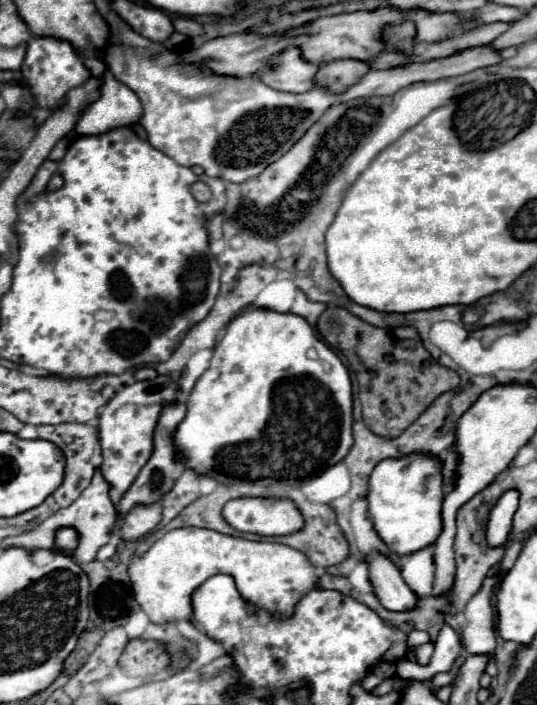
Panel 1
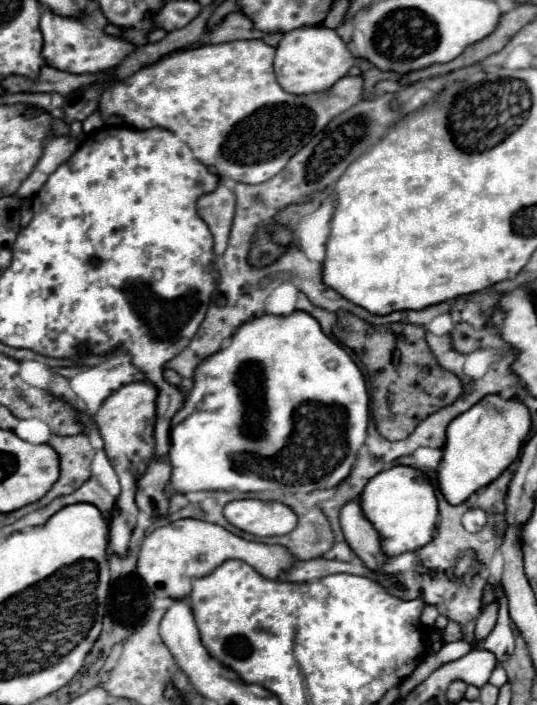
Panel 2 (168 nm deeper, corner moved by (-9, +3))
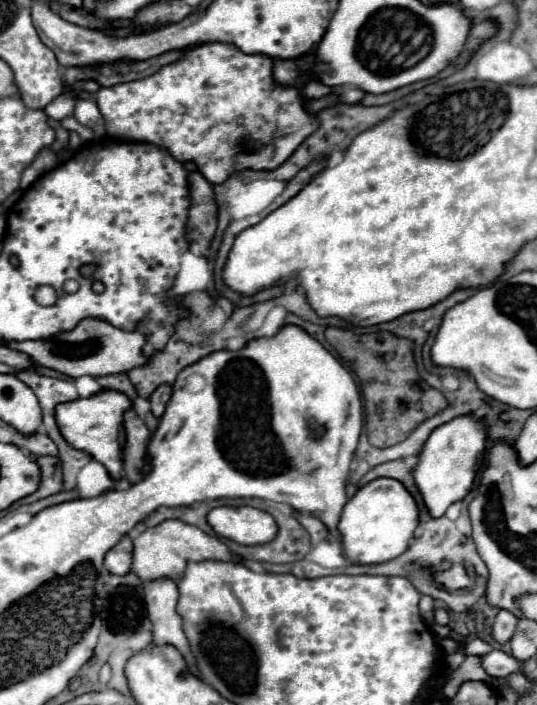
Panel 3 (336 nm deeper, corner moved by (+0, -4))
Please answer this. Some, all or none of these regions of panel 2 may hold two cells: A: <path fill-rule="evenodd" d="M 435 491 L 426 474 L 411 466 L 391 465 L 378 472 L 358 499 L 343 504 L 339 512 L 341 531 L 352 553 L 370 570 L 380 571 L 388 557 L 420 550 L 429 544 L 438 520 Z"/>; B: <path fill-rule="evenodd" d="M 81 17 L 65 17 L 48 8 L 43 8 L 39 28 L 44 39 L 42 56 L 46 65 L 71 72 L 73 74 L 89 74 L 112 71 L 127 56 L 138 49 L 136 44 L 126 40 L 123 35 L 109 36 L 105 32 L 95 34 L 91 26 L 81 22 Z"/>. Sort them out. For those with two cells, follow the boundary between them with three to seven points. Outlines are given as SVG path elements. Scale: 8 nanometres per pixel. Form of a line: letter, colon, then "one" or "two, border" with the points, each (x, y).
A: two, border (358, 499), (360, 510), (378, 534), (380, 550), (387, 557)
B: one

